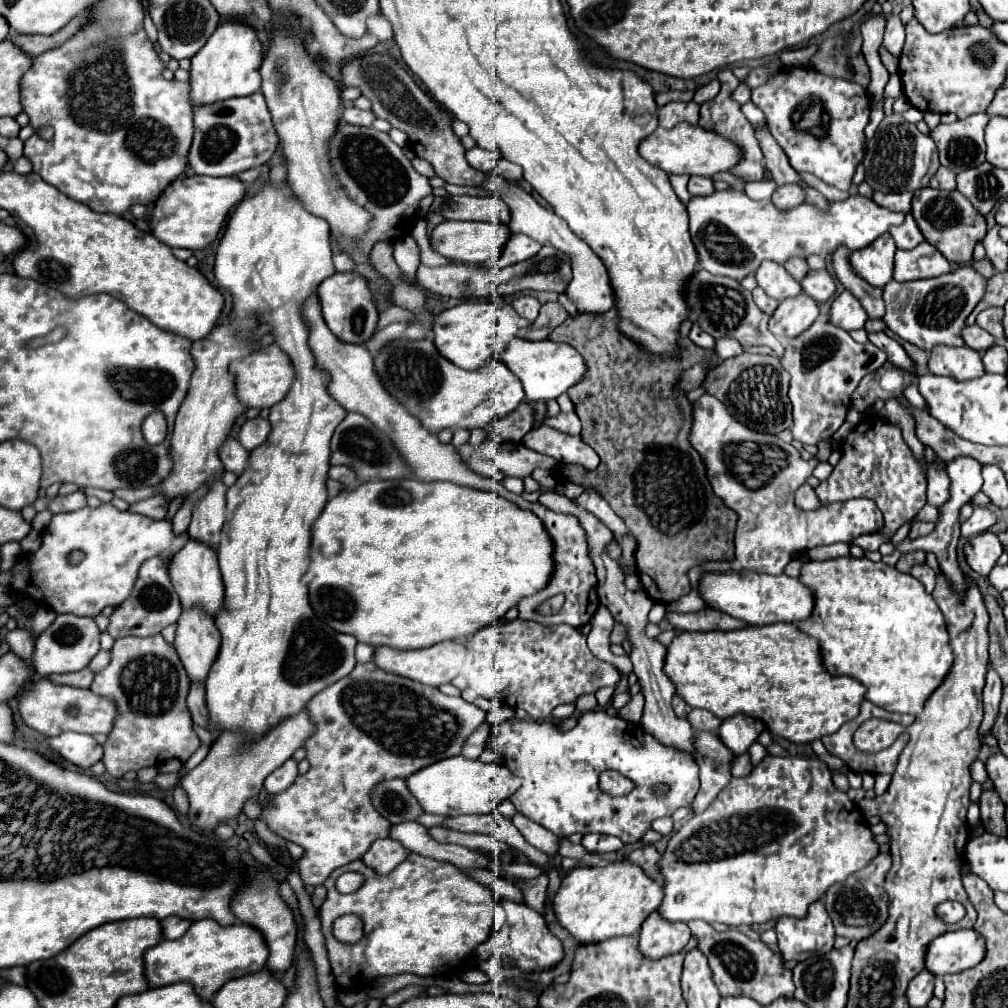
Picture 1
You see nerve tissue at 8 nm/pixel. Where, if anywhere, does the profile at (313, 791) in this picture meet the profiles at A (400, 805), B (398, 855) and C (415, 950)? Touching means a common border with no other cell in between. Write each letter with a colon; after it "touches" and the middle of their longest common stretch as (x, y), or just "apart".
A: touches (372, 802)
B: touches (371, 843)
C: touches (343, 865)

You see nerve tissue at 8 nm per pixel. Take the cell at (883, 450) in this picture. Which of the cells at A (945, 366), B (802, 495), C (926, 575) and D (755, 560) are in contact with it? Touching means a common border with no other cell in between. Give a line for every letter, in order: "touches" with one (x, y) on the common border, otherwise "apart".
A: apart
B: touches (817, 497)
C: apart
D: touches (866, 499)

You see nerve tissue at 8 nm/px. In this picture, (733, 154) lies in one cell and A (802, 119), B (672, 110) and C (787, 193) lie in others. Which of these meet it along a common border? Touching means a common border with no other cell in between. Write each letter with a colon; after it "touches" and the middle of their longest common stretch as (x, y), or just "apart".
A: apart
B: touches (676, 124)
C: apart

